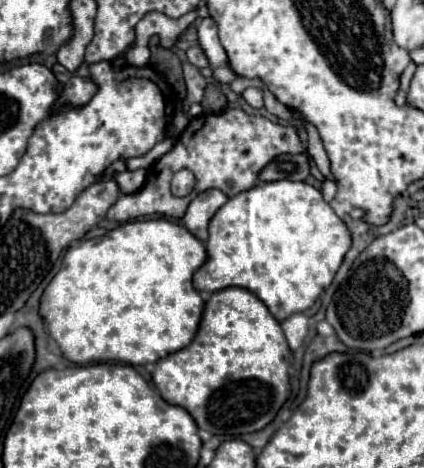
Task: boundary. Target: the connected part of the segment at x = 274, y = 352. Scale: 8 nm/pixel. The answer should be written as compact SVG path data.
M226 287L210 295L194 341L160 359L152 381L162 399L186 409L200 429L238 437L266 427L290 395L290 347L280 323L248 289Z

